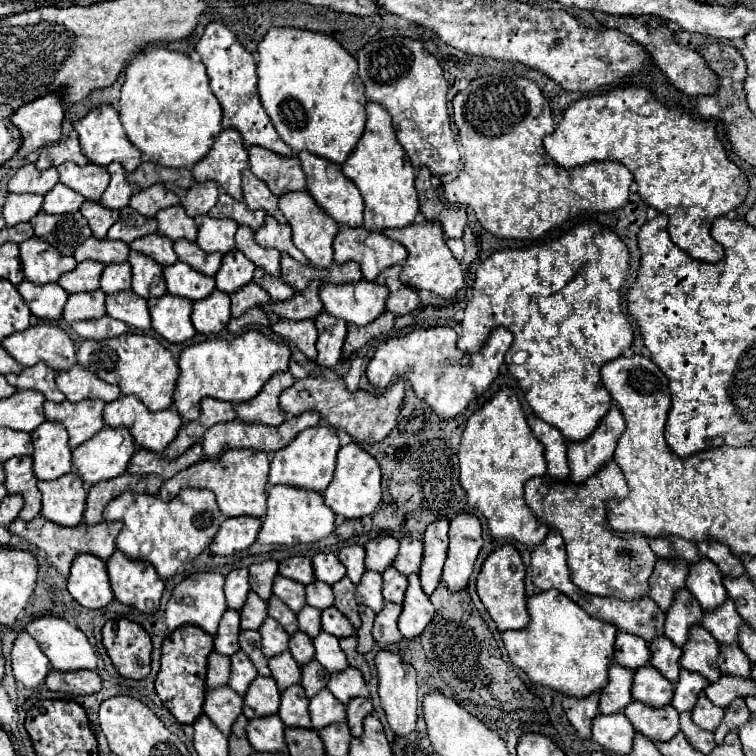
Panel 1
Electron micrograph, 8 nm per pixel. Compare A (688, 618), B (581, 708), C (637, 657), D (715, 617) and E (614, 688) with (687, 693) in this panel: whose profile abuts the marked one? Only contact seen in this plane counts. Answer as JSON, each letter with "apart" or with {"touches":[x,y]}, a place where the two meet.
{"A":"apart","B":"apart","C":"apart","D":"apart","E":"apart"}

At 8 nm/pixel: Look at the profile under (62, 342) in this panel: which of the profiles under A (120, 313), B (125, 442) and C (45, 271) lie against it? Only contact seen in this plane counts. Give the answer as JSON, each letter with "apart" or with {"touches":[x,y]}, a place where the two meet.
{"A":"apart","B":"apart","C":"apart"}

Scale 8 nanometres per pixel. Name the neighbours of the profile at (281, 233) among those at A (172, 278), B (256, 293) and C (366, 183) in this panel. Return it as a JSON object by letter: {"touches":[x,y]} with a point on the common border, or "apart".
{"A":"apart","B":"apart","C":"apart"}

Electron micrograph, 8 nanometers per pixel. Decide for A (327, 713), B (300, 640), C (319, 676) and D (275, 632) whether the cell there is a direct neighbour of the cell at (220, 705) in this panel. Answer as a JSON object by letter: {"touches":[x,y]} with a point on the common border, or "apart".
{"A":"apart","B":"apart","C":"apart","D":"apart"}

